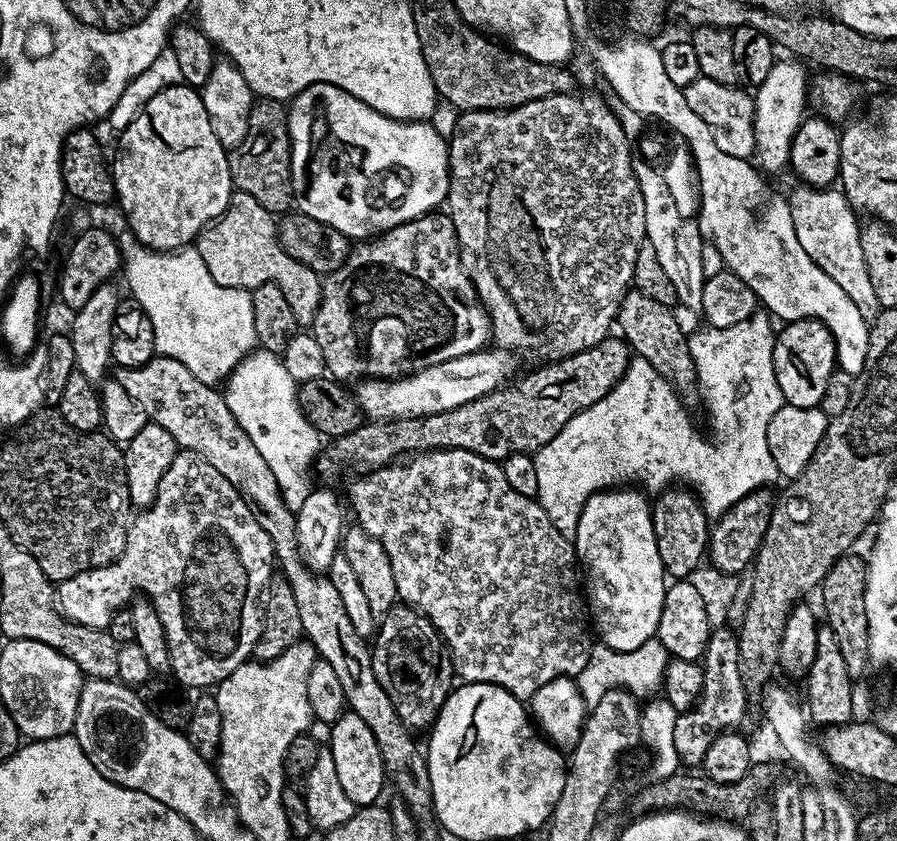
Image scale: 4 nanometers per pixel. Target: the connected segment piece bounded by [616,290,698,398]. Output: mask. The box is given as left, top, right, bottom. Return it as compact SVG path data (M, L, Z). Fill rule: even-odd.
M635 290L624 293L624 301L620 303L620 309L616 315L619 335L626 341L629 349L639 359L650 362L662 378L676 389L681 397L688 398L691 392L697 391L696 363L692 357L692 351L688 349L689 337L684 336L684 328L676 321L673 309L662 302L654 302L647 294Z

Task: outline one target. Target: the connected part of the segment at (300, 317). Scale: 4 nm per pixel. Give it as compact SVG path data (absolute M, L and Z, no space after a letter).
M239 190L233 191L226 211L196 237L194 246L198 250L198 254L202 254L202 262L206 262L206 270L210 270L210 278L214 278L214 282L218 282L218 286L251 290L263 284L273 284L278 286L278 290L282 290L282 294L286 294L286 302L290 302L290 310L294 310L297 325L310 326L314 322L320 305L321 273L310 270L310 266L306 266L302 262L290 258L290 254L286 254L280 241L277 217L268 212L262 206L262 202L250 198L250 194Z

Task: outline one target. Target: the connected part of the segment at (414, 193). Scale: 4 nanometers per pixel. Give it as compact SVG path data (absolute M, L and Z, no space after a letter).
M311 84L308 88L303 88L301 92L297 92L292 97L290 103L287 105L288 109L288 133L290 134L290 142L292 143L292 194L294 197L294 204L299 211L306 213L310 218L318 218L318 222L326 222L326 226L334 226L334 230L338 230L342 235L347 236L349 241L364 242L369 238L375 238L382 232L389 232L394 226L402 226L411 220L417 220L420 216L426 216L433 211L437 206L443 205L447 198L448 192L448 141L442 135L439 136L434 129L431 128L431 123L421 122L419 120L395 120L386 114L382 114L378 110L374 110L370 106L366 106L366 102L362 102L358 98L354 98L354 94L350 94L346 90L342 90L333 84Z

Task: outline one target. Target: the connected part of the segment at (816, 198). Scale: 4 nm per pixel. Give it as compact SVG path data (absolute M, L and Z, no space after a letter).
M805 184L798 186L790 196L788 207L799 245L820 269L826 271L826 274L845 290L864 319L875 319L879 315L880 307L874 286L871 285L865 255L862 253L863 243L857 213L839 189Z

